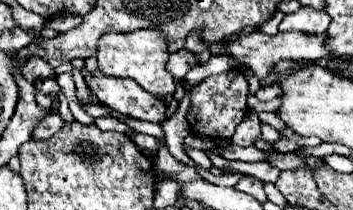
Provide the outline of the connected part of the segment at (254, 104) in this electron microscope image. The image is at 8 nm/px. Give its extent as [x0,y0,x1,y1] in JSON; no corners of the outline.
[247,94,281,113]

